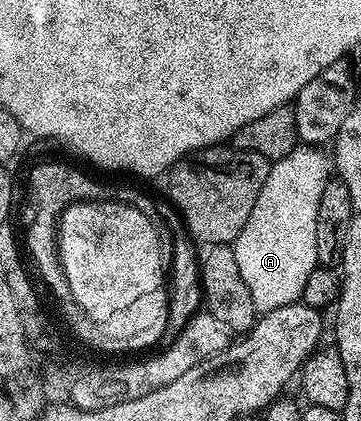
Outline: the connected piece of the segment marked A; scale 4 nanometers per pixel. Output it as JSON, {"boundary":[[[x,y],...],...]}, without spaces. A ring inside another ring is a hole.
{"boundary":[[[299,144],[288,155],[271,163],[266,182],[257,194],[250,218],[233,243],[240,274],[250,290],[257,313],[274,311],[276,308],[299,301],[311,272],[317,269],[316,216],[319,214],[320,197],[330,182],[330,160],[327,153],[325,156],[322,151],[324,150],[317,145]]]}

